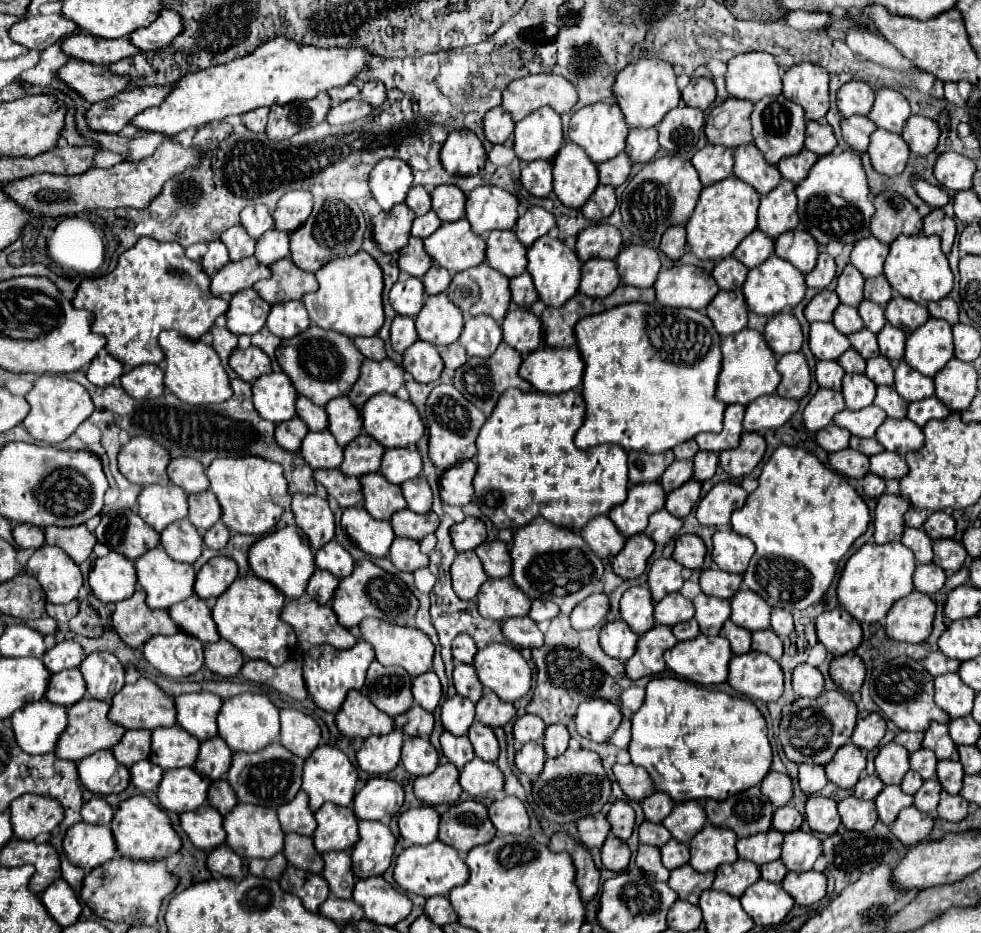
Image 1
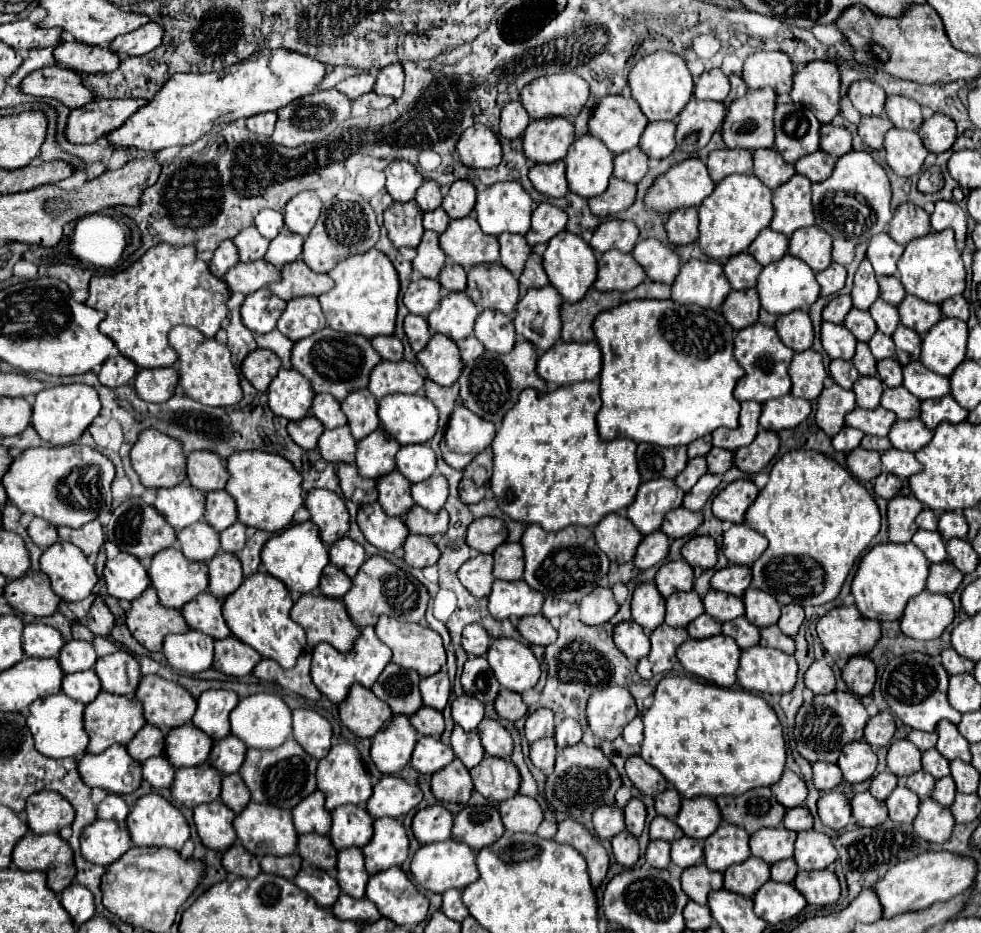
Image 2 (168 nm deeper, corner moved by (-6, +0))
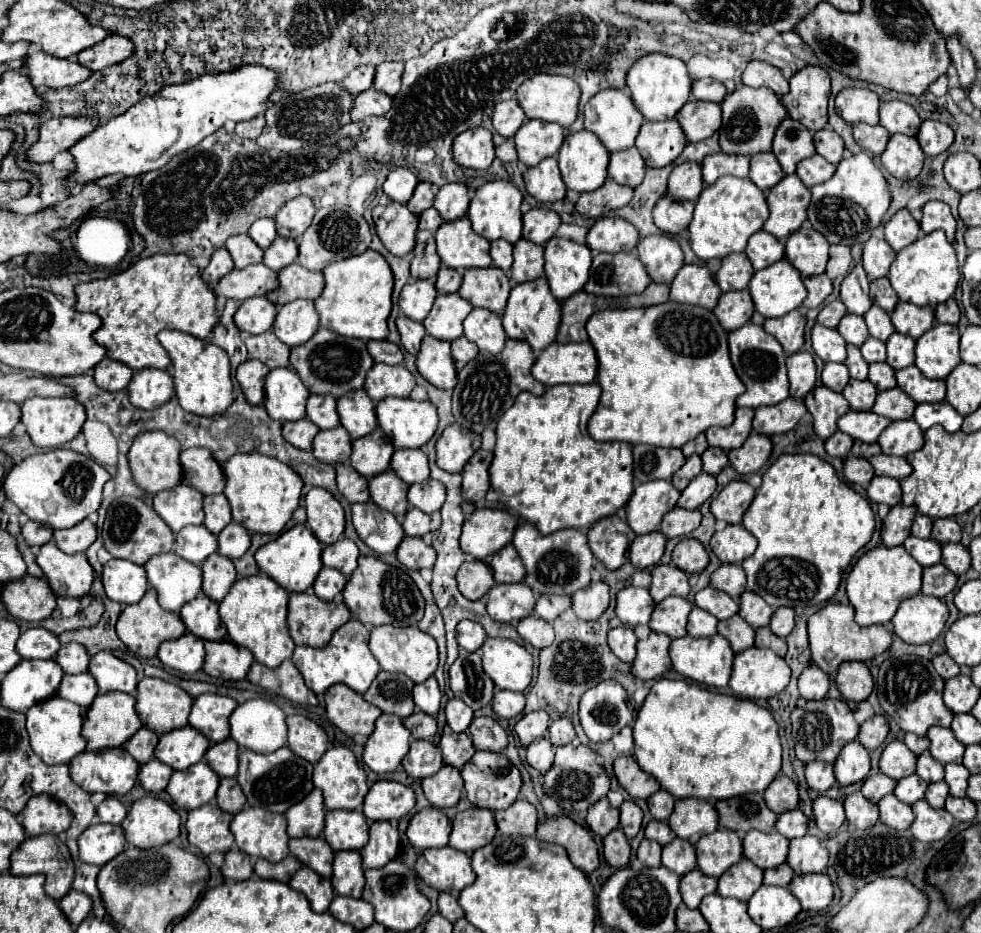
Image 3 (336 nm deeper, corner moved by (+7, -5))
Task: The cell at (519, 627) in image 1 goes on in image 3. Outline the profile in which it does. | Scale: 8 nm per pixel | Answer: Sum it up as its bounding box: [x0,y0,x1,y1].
[517,615,555,649]

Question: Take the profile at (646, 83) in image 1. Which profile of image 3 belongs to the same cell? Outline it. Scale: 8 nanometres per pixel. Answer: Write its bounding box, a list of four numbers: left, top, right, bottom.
[627,53,691,121]

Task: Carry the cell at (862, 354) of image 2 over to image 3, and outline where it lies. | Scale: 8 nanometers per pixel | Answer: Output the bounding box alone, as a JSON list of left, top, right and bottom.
[845,345,869,379]

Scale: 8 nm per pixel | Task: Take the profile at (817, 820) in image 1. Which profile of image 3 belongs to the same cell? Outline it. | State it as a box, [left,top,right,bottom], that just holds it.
[813,795,845,835]

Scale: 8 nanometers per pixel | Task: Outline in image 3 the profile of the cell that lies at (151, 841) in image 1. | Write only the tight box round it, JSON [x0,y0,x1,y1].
[123,797,181,847]

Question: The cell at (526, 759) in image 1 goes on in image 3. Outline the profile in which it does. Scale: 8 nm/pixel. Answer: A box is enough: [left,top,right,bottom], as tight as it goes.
[527,737,555,773]

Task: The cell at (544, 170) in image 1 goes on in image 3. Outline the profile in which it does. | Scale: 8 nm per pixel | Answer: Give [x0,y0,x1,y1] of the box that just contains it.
[525,157,567,203]

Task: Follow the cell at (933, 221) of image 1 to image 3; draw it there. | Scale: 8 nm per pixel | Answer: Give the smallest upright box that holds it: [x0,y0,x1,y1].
[921,201,955,241]

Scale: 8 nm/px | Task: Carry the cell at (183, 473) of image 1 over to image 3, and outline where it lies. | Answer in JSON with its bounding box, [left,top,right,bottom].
[181,447,225,495]

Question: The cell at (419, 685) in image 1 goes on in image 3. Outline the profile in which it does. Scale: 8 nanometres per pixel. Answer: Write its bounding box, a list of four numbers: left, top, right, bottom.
[413,677,441,715]

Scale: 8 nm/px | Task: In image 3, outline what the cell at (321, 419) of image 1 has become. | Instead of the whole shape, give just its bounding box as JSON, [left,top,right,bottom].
[307,395,339,429]

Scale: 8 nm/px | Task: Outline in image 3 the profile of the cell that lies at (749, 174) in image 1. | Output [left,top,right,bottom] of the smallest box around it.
[749,151,783,191]

